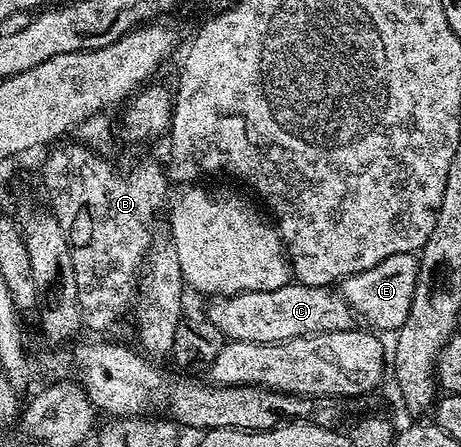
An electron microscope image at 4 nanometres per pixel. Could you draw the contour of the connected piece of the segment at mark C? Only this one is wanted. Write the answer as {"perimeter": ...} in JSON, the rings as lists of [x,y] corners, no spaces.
{"perimeter":[[[289,282],[281,288],[259,288],[257,292],[240,292],[236,296],[220,298],[215,301],[212,308],[212,324],[217,333],[225,341],[241,340],[241,345],[247,346],[250,343],[274,344],[282,340],[294,339],[299,336],[317,335],[319,332],[346,331],[353,327],[353,309],[339,291],[331,287],[315,288],[306,286],[299,282]]]}

